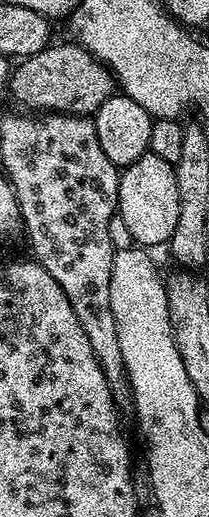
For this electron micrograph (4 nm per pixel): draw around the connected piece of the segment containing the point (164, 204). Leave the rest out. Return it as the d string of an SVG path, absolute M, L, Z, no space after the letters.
M148 151L141 155L133 164L126 166L119 175L119 207L118 220L123 220L127 233L132 237L134 244L139 247L152 247L151 245L166 246L173 235L173 227L177 227L177 179L175 178L175 166L165 163L157 155Z

